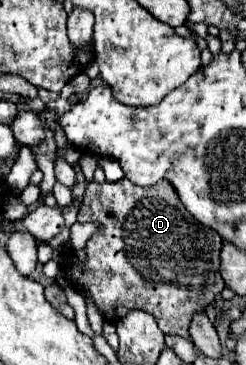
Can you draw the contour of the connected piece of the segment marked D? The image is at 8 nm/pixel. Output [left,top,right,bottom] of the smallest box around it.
[62,178,224,338]

